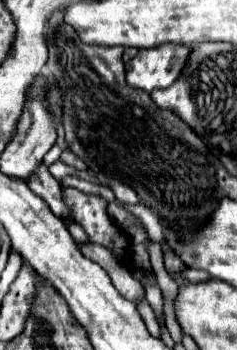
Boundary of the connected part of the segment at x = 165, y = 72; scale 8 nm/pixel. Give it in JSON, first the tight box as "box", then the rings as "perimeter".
{"box":[126,43,190,91],"perimeter":[[[166,43],[152,49],[140,49],[138,55],[126,65],[126,81],[130,87],[154,91],[170,87],[186,67],[190,57],[188,45]]]}

